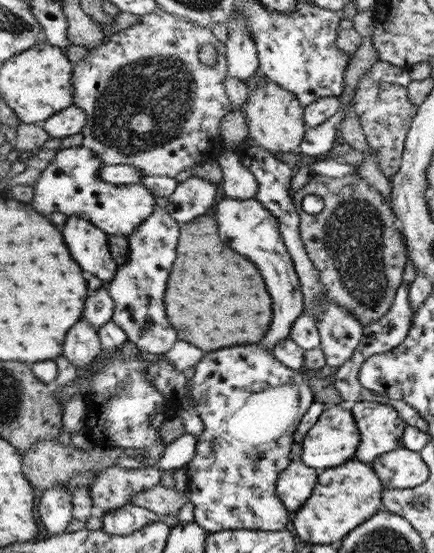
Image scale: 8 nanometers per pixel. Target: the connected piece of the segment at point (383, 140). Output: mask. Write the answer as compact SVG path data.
M362 77L357 84L353 106L370 148L378 151L380 170L384 176L393 178L402 168L403 149L406 148L407 134L415 118L418 106L409 97L407 87L396 83L382 82Z

